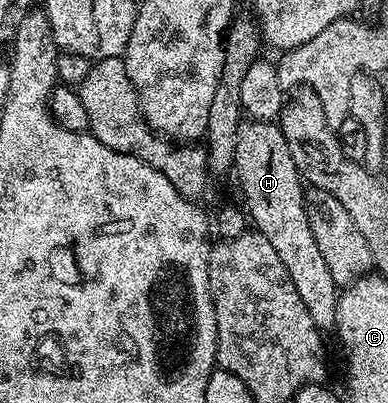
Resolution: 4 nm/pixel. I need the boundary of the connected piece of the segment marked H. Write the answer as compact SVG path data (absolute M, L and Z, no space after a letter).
M242 121L235 140L233 170L241 185L241 194L245 197L243 209L248 221L259 233L267 236L279 260L283 260L283 268L287 268L287 276L291 276L291 284L295 284L299 300L303 300L307 312L311 312L311 320L315 320L322 332L332 331L337 325L335 312L339 287L335 280L331 280L331 271L323 261L319 244L315 244L305 211L306 191L301 190L303 179L295 168L291 148L287 148L287 140L277 122Z

